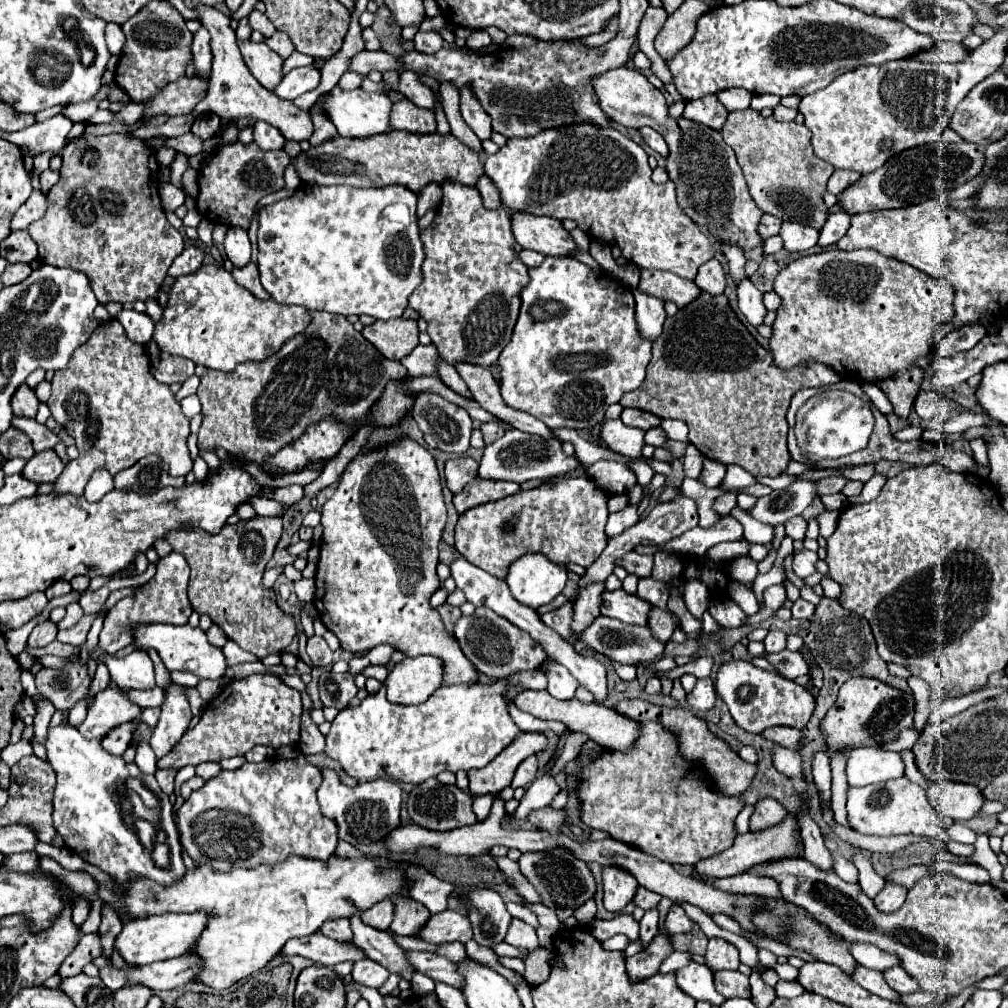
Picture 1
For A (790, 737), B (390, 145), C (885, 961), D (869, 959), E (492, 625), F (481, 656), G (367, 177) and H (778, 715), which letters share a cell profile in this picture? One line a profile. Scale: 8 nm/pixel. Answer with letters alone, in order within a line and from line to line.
A
B G
C D
E F
H

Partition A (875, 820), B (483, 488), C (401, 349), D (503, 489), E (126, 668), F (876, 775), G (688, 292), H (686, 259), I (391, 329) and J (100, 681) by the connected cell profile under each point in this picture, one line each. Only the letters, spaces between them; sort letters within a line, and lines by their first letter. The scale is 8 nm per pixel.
A
B D
C I
E
F
G
H
J

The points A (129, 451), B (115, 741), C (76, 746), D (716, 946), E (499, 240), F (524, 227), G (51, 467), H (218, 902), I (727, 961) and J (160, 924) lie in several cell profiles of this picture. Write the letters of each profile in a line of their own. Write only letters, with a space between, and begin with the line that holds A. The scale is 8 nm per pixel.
A
B
C
D I
E
F
G
H
J

